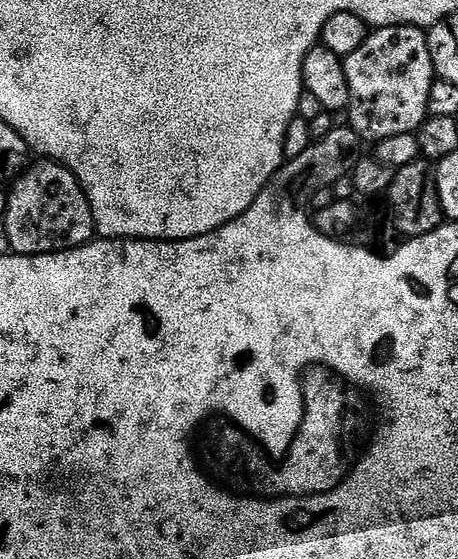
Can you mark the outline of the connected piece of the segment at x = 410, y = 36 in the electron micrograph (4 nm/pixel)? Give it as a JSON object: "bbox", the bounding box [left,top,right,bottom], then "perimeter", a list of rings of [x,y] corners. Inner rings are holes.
{"bbox":[343,27,438,139],"perimeter":[[[381,27],[373,30],[365,43],[358,49],[354,49],[354,53],[350,53],[347,56],[352,58],[352,63],[349,63],[345,59],[343,60],[344,72],[346,75],[352,75],[352,83],[348,86],[348,94],[350,95],[353,91],[356,91],[356,100],[351,102],[351,104],[356,107],[356,119],[360,119],[360,131],[364,131],[364,135],[388,135],[391,139],[419,132],[420,128],[423,127],[430,118],[428,109],[428,106],[430,105],[430,93],[432,92],[433,85],[438,82],[436,66],[430,57],[430,45],[428,44],[427,30],[423,27]]]}

